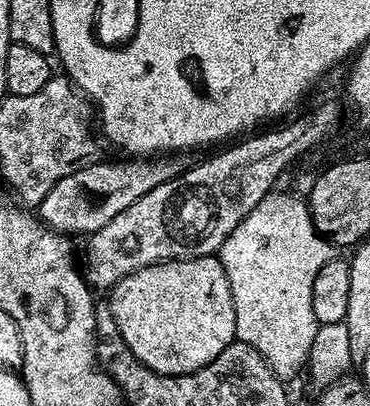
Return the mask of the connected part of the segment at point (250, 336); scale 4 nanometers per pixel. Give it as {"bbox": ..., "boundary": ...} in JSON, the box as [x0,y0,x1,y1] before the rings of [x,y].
{"bbox":[219,193,330,381],"boundary":[[[273,193],[264,198],[256,209],[243,219],[238,229],[219,249],[226,269],[226,277],[232,283],[232,296],[241,340],[256,347],[258,353],[272,366],[278,378],[291,381],[296,371],[303,372],[306,357],[310,353],[314,320],[312,317],[312,277],[330,258],[330,244],[324,236],[316,232],[312,225],[312,215],[306,209],[303,198],[296,195]]]}

